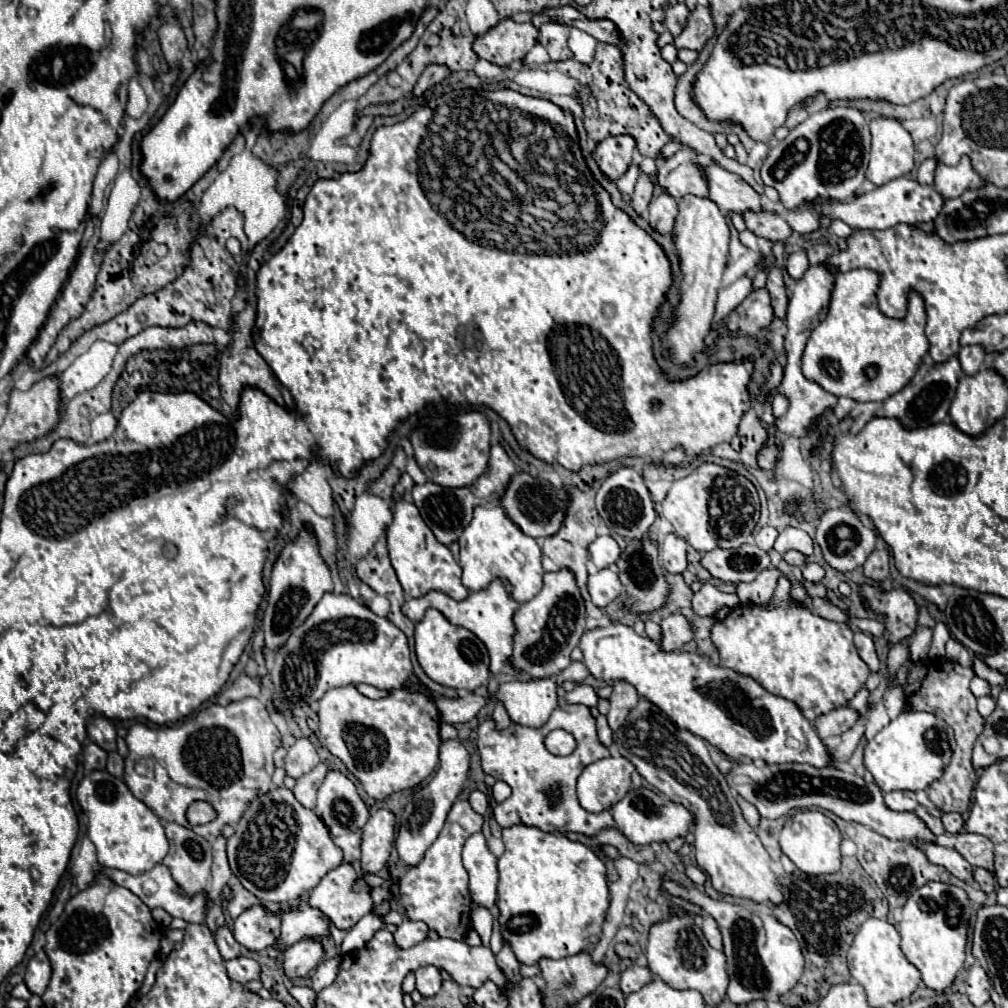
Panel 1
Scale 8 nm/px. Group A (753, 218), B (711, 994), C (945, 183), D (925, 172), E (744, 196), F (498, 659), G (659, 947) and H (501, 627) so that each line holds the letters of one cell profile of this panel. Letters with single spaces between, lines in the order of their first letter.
A
B G
C
D
E
F H

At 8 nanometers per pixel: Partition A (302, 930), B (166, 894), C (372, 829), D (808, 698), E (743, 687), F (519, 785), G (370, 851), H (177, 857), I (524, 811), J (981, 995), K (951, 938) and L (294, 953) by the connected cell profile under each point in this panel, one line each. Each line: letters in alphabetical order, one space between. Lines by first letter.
A
B
C G
D
E
F I
H
J
K
L

